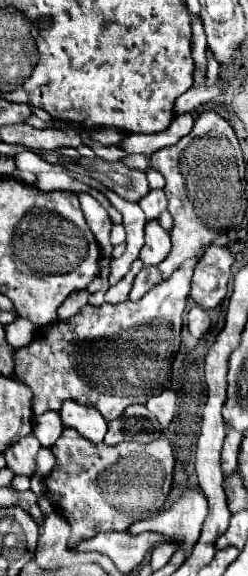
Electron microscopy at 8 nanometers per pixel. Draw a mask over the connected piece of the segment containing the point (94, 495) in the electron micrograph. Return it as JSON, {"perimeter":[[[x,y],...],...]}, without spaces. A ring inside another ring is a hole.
{"perimeter":[[[65,428],[51,450],[57,464],[43,484],[47,498],[57,504],[63,518],[71,524],[69,544],[85,536],[95,536],[97,532],[127,530],[131,522],[153,518],[169,494],[175,460],[165,438],[149,444],[121,442],[107,446],[105,442],[91,444],[75,430]]]}

